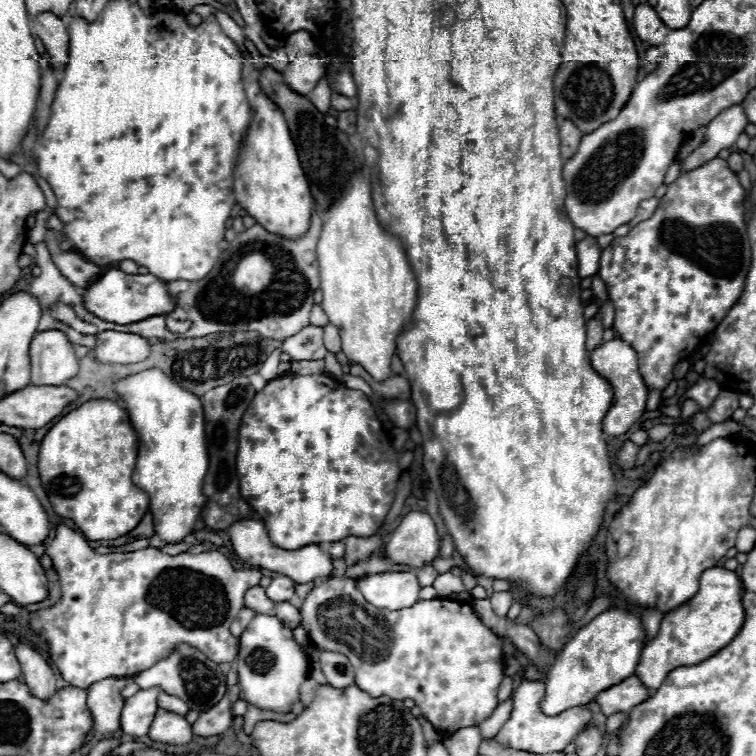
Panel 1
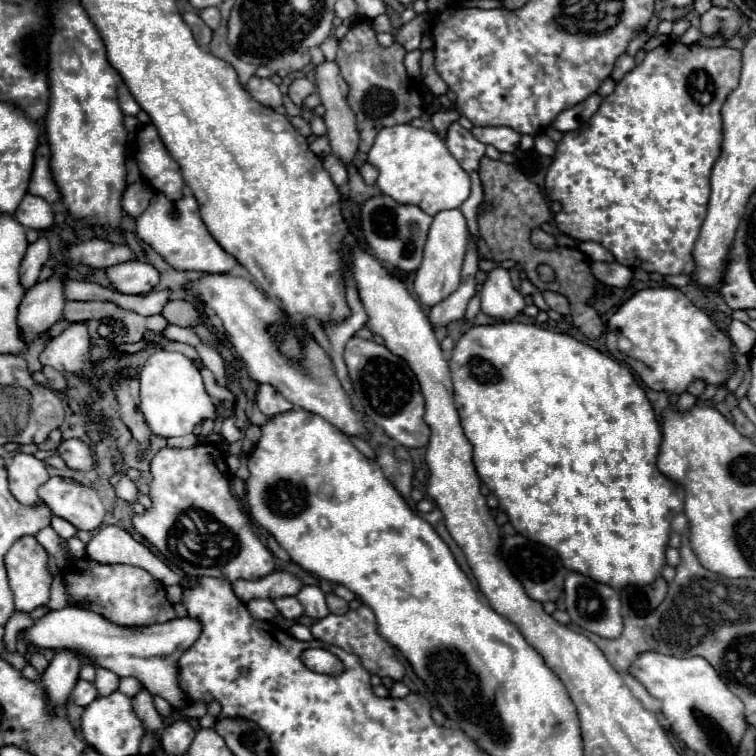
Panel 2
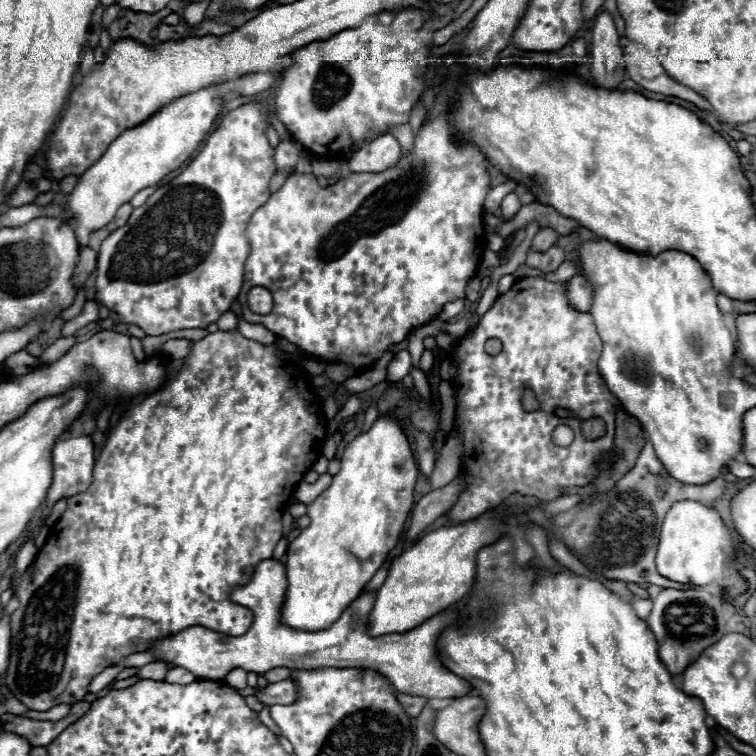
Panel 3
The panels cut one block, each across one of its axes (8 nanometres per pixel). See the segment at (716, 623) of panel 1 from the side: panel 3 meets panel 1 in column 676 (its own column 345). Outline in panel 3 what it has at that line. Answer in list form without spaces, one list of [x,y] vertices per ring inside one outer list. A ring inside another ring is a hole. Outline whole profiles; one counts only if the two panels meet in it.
[[[274,558],[262,560],[256,564],[254,574],[248,584],[236,586],[230,592],[230,600],[248,608],[254,616],[252,626],[242,636],[228,636],[222,632],[214,632],[204,626],[190,626],[178,634],[156,640],[150,652],[158,662],[166,662],[168,666],[180,666],[190,670],[200,680],[222,680],[230,670],[244,668],[246,672],[264,674],[272,668],[294,668],[294,670],[314,670],[314,668],[372,668],[378,670],[396,692],[412,692],[412,696],[428,696],[428,698],[460,698],[470,696],[472,686],[452,674],[438,658],[436,642],[442,630],[450,624],[460,622],[460,610],[446,608],[436,616],[428,618],[414,630],[402,634],[386,634],[386,636],[370,636],[368,634],[368,616],[372,612],[376,590],[362,592],[342,614],[340,618],[328,626],[326,630],[306,632],[290,628],[282,622],[282,606],[286,600],[288,578],[286,564]]]

